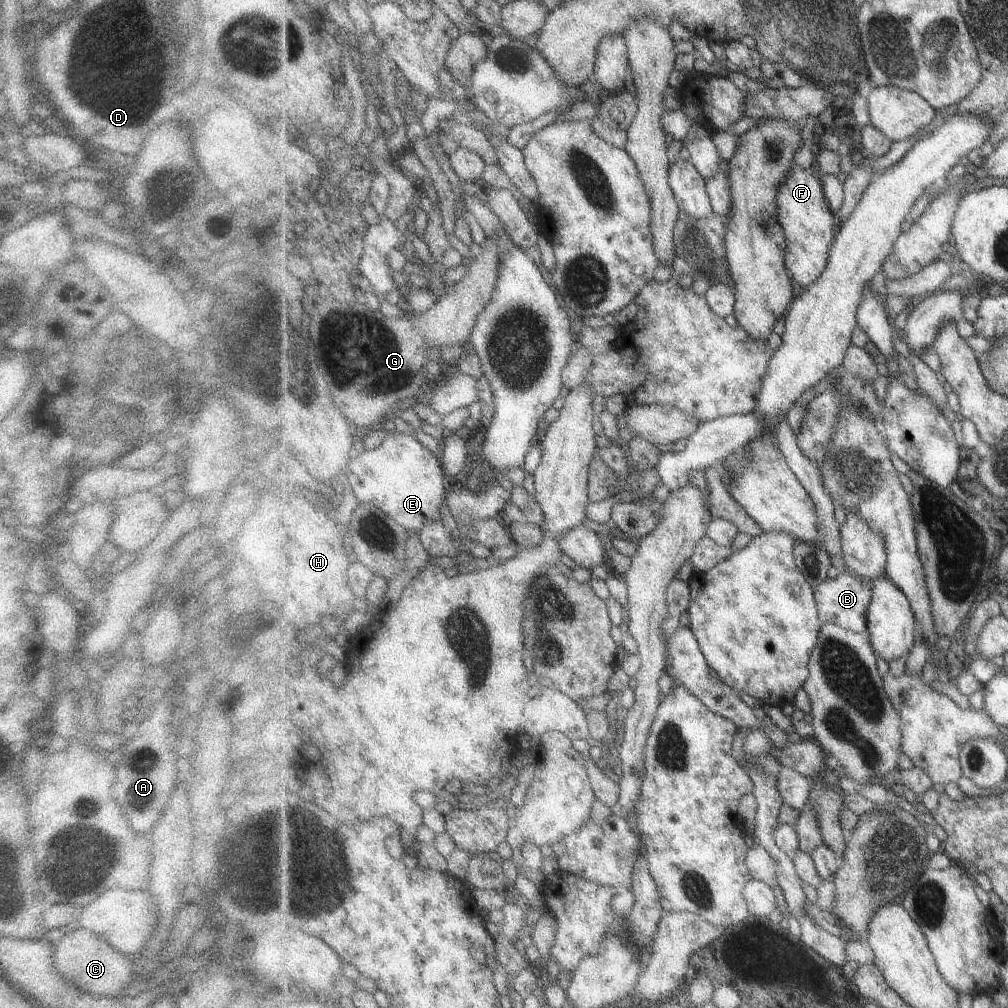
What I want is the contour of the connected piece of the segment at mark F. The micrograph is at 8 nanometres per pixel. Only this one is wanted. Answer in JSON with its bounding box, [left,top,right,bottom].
[776,164,836,291]

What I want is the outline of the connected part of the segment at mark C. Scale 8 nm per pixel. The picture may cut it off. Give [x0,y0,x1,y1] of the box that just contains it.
[53,930,133,996]

